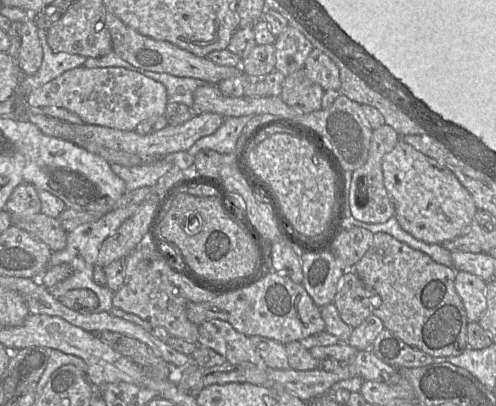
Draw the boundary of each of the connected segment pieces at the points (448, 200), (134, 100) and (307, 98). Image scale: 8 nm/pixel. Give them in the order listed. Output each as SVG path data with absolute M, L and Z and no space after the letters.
M403 140L384 155L382 173L385 188L395 206L401 228L428 244L442 244L463 235L477 207L470 193L448 168L413 148Z
M122 67L73 68L27 96L29 109L56 106L76 114L85 124L124 131L135 131L141 122L163 116L167 103L163 84Z
M304 67L285 76L281 99L285 104L303 112L313 112L321 109L323 88L310 81Z

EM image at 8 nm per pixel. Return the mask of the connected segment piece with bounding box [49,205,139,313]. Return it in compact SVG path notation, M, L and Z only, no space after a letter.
M130 205L128 207L112 209L104 214L95 222L86 223L78 226L67 234L66 247L61 251L52 252L49 259L49 266L56 266L63 263L70 265L72 273L63 281L49 288L51 294L60 300L66 292L73 289L87 288L92 290L99 299L99 305L96 313L110 312L113 308L113 295L107 286L99 286L93 280L93 271L98 258L98 253L102 243L113 234L129 217L131 217L138 209L139 205Z

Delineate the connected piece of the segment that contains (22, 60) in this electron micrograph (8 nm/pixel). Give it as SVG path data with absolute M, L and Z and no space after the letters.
M33 18L23 22L21 45L18 54L18 66L24 75L35 74L43 60L43 50L38 38L38 27Z

